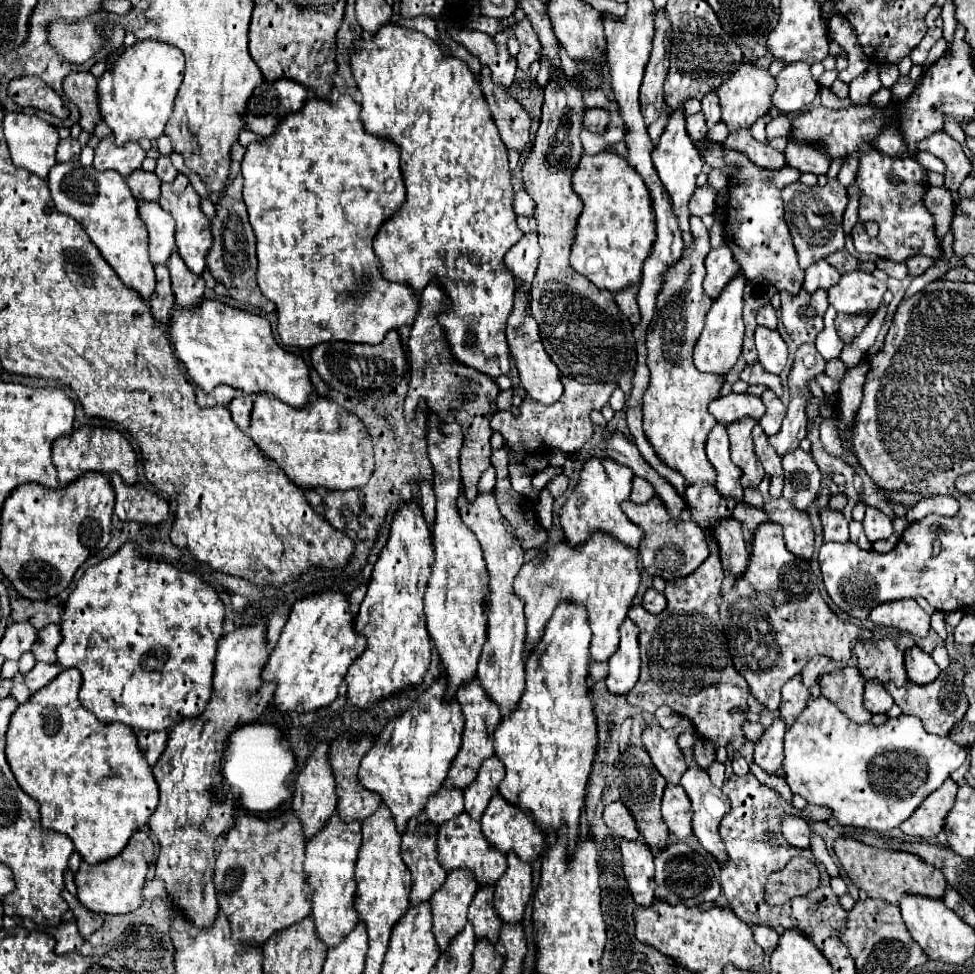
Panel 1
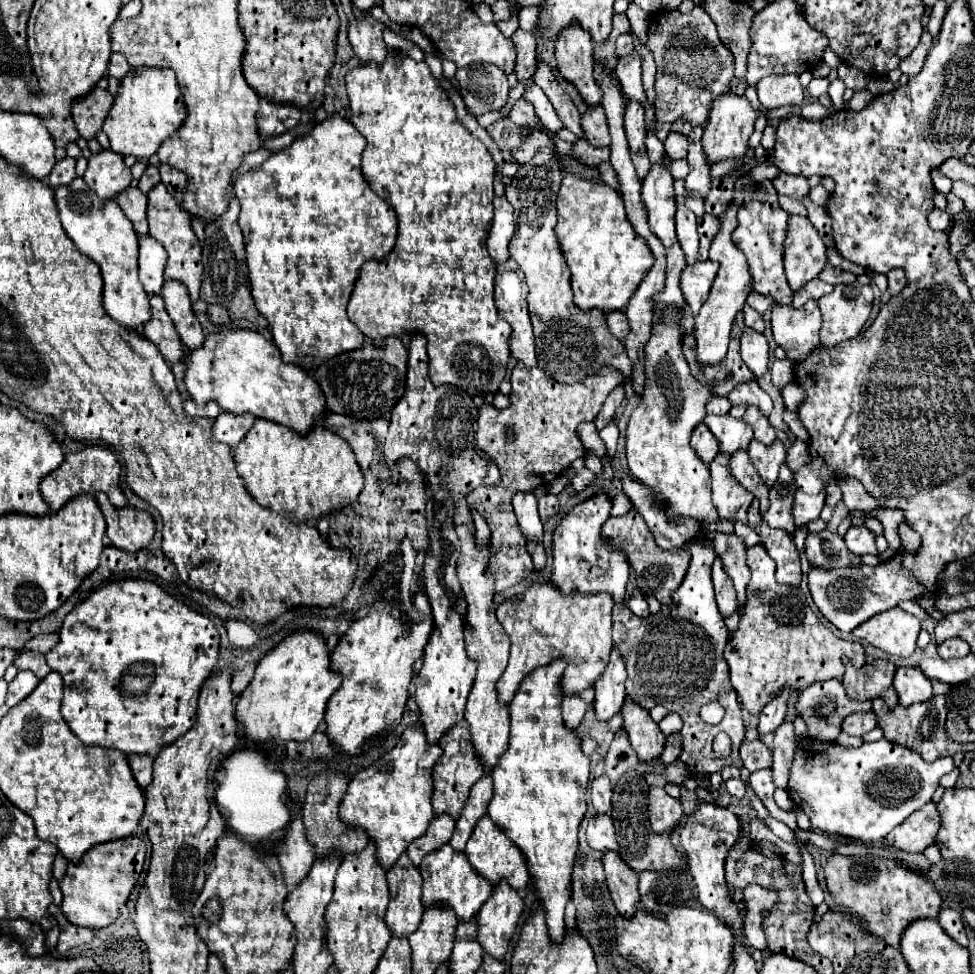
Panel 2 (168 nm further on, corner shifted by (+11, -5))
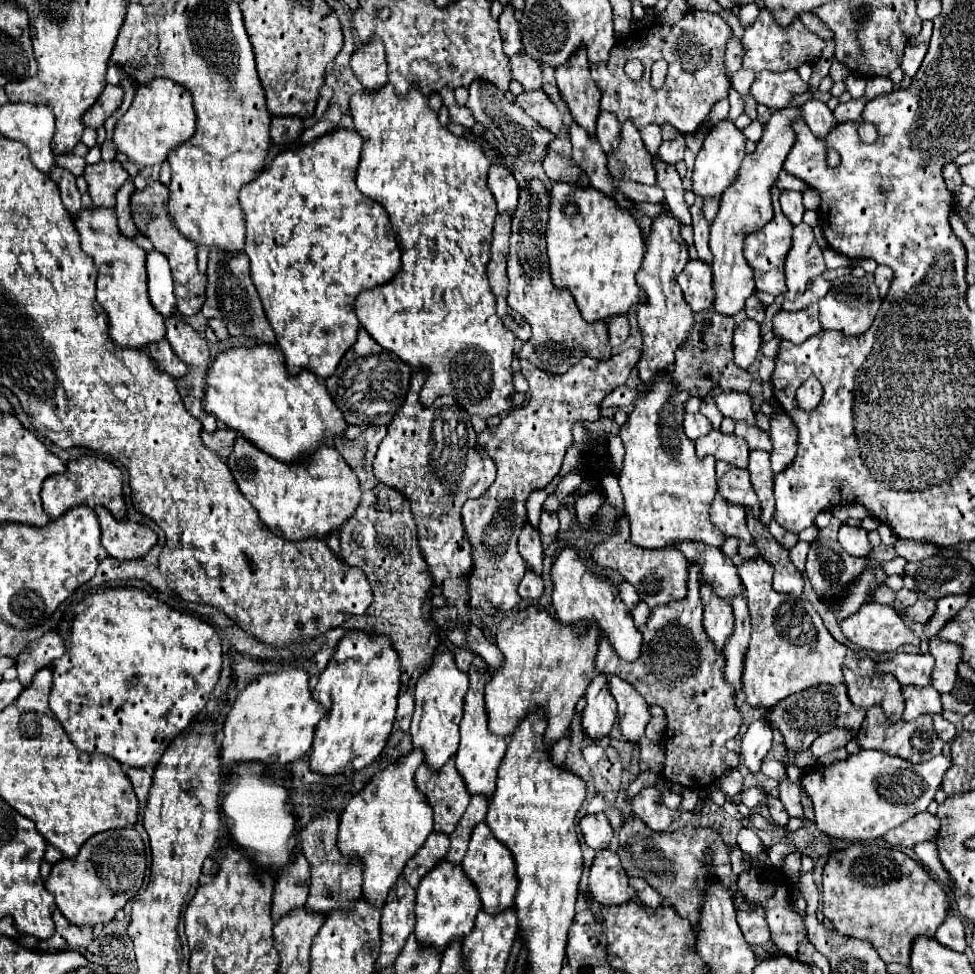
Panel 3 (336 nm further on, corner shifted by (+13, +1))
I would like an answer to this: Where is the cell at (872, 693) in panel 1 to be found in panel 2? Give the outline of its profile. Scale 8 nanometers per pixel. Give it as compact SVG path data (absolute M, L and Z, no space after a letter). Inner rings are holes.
M856 712L842 722L842 732L850 736L862 736L876 728L876 716L872 712Z

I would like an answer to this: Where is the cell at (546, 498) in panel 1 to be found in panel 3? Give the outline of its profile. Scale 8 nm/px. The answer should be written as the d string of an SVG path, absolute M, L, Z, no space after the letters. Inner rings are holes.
M526 572L524 578L522 578L522 582L520 582L520 588L518 588L520 596L522 598L534 598L534 600L538 600L542 596L542 590L544 590L542 578L536 572Z

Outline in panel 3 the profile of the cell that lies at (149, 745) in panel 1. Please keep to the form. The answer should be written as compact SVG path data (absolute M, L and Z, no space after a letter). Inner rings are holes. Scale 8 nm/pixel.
M126 766L124 772L128 774L128 778L130 778L132 786L134 786L134 792L136 792L138 800L140 800L140 806L144 806L146 796L148 796L148 788L150 788L150 784L152 784L150 772L148 772L146 768L138 770L138 768L134 768L134 766Z

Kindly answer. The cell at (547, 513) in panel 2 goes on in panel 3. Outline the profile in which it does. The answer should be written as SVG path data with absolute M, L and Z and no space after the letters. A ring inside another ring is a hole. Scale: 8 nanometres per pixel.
M542 510L542 514L540 514L540 526L538 528L546 536L556 536L556 532L558 532L558 516L554 512Z

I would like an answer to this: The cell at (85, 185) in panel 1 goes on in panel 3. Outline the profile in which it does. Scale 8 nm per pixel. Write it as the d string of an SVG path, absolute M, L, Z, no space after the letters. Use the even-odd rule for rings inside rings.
M82 208L80 214L74 216L74 226L80 232L82 250L94 258L98 274L96 300L108 314L112 340L118 346L142 348L150 342L158 342L160 338L164 338L164 318L154 310L146 292L146 252L136 242L130 242L130 238L126 238L124 234L118 234L118 222L114 222L114 208Z

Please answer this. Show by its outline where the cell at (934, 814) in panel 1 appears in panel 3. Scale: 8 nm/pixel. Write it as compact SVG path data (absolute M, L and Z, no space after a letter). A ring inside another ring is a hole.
M922 812L910 818L910 822L904 822L902 826L890 830L884 836L884 842L888 842L892 848L914 848L920 842L934 840L938 830L940 830L938 816L930 812Z

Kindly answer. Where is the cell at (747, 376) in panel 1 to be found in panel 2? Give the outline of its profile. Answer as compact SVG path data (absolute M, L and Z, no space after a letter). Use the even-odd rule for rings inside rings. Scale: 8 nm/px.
M756 380L738 384L738 386L728 394L728 400L730 400L732 406L740 406L740 404L756 406L764 416L770 416L770 412L772 412L772 400L770 400L770 396L756 384Z

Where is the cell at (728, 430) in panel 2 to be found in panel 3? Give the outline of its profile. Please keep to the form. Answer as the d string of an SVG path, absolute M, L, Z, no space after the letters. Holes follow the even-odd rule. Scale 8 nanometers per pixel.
M712 430L708 436L696 440L696 454L702 458L712 454L716 460L724 460L732 466L746 468L748 466L748 446L744 438L732 434L722 434L720 430Z

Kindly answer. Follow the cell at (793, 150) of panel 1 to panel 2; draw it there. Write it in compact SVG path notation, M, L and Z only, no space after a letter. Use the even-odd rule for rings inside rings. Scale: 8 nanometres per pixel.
M780 174L776 180L774 180L774 188L778 190L778 194L784 194L784 196L790 196L798 202L802 202L802 198L808 196L808 180L804 176L784 176Z

